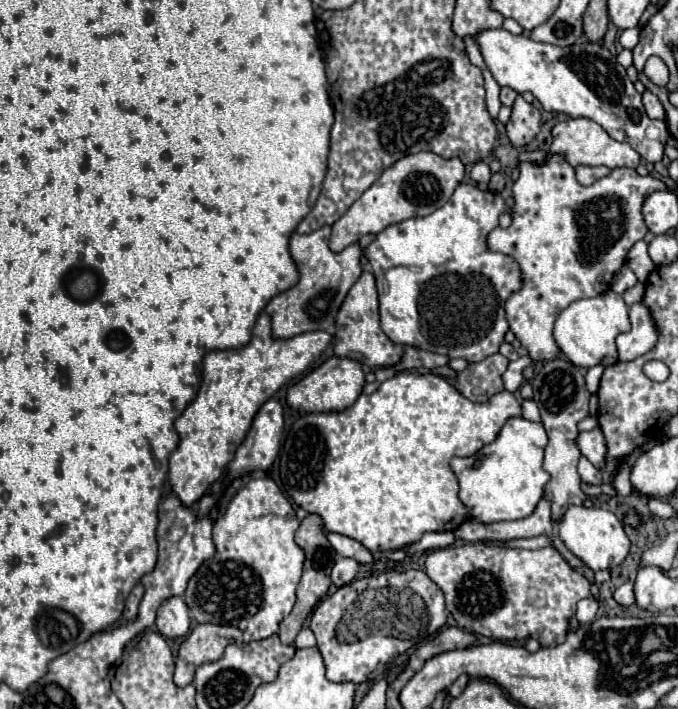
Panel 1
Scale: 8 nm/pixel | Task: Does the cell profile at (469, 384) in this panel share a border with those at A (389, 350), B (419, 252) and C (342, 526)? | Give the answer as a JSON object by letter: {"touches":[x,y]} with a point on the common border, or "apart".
{"A":"apart","B":{"touches":[484,358]},"C":{"touches":[474,400]}}

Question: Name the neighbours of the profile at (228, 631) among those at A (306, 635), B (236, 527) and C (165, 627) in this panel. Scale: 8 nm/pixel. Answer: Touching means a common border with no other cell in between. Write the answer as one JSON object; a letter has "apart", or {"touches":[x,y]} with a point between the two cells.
{"A":"apart","B":{"touches":[222,624]},"C":{"touches":[188,631]}}

